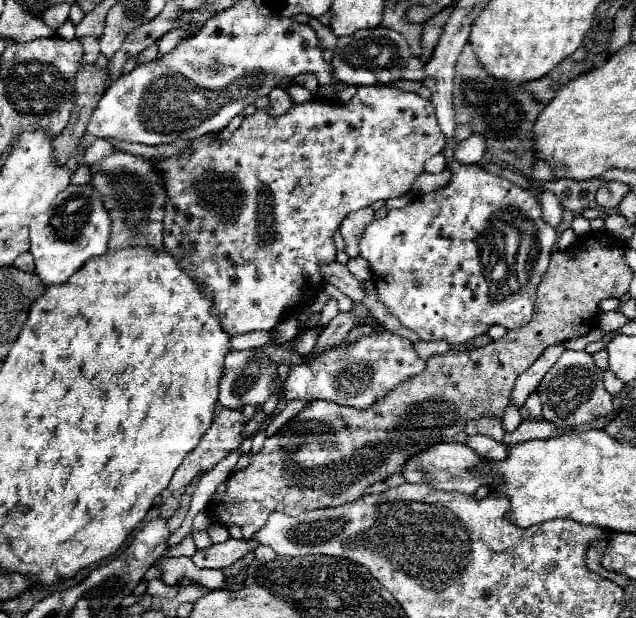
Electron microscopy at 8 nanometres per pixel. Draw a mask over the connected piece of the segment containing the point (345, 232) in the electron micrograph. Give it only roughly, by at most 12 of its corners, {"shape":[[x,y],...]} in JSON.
{"shape":[[362,208],[344,218],[340,234],[346,254],[358,256],[360,236],[374,220],[374,210]]}

